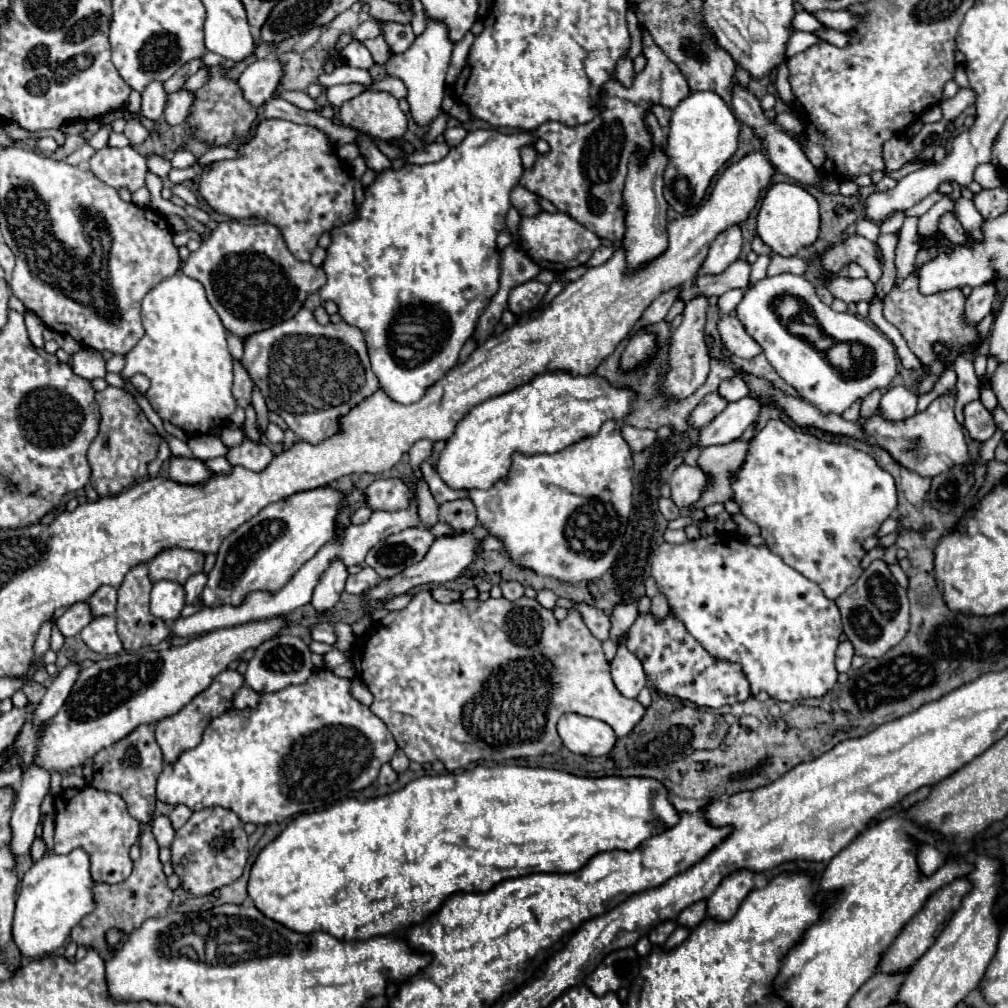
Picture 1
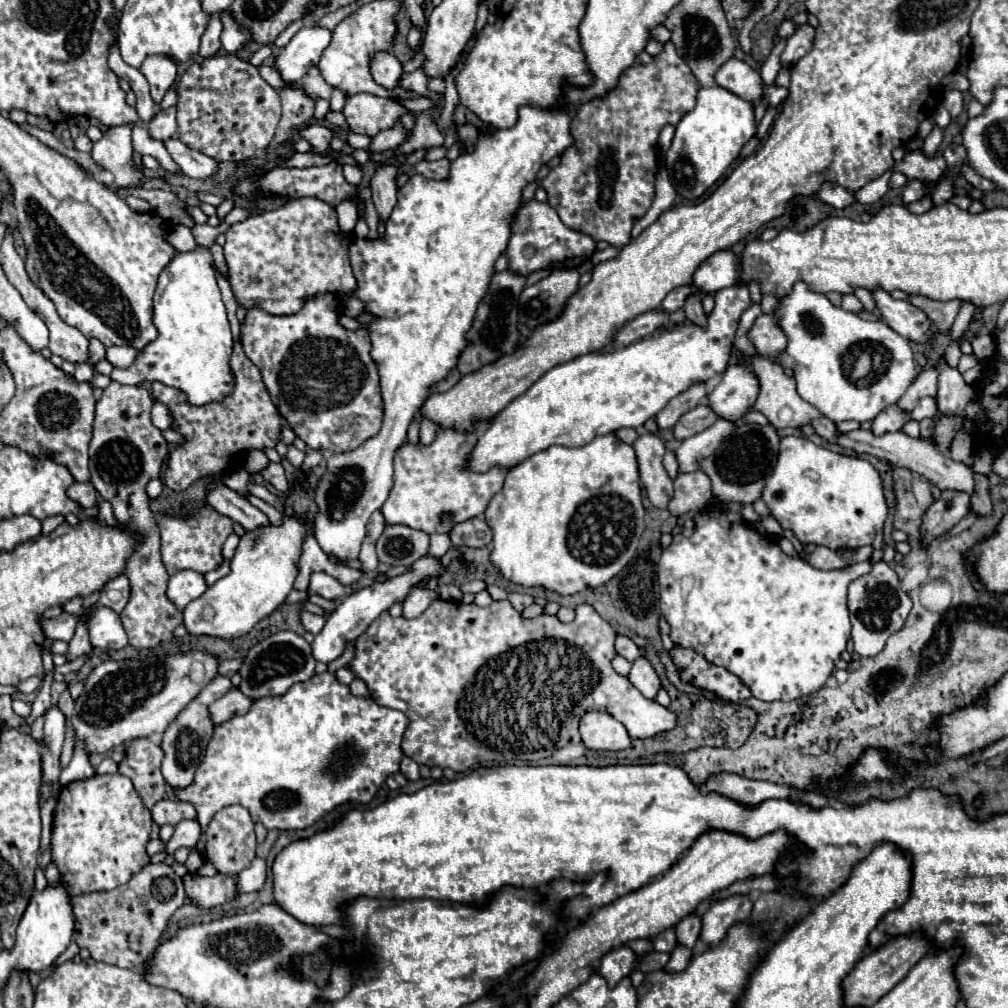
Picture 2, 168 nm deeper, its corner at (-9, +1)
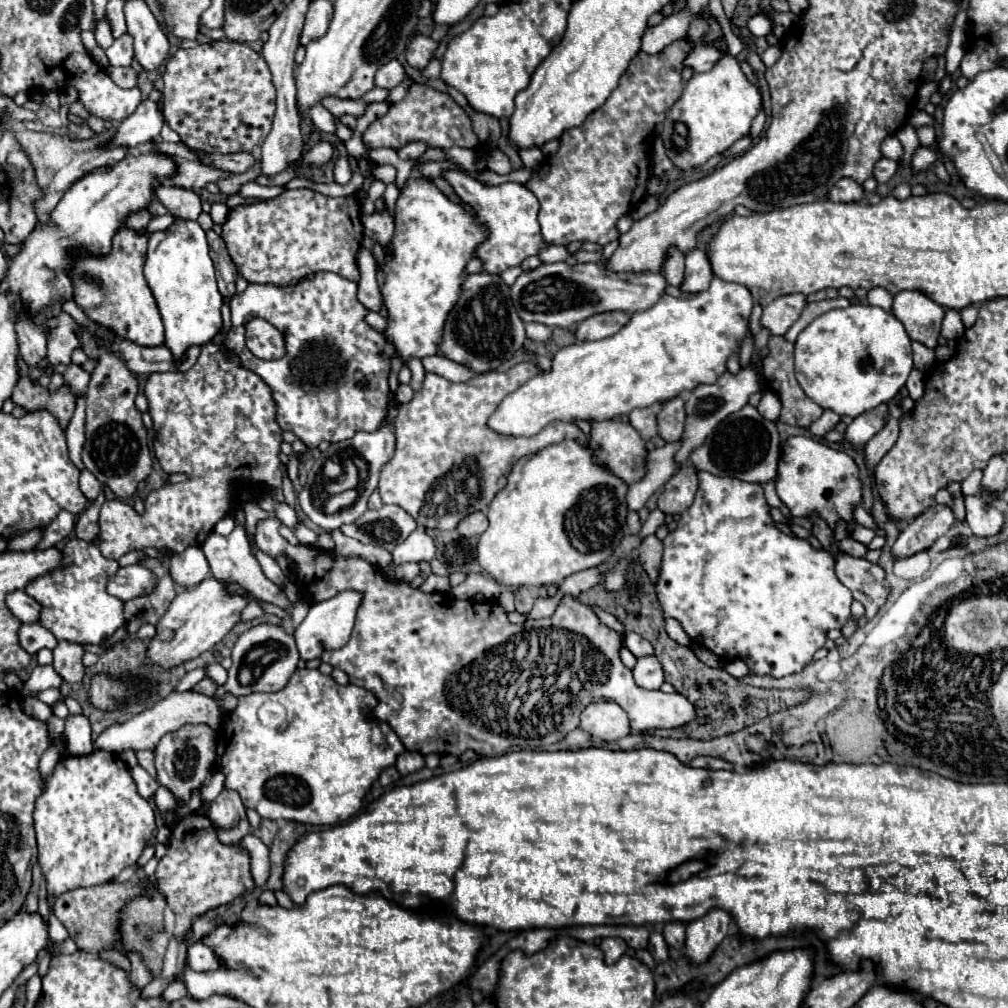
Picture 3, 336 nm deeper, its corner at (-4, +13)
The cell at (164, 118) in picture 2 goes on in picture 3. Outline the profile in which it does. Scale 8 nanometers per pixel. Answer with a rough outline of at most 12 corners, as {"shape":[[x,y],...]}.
{"shape":[[150,99],[122,119],[106,147],[136,147],[160,135],[164,117]]}

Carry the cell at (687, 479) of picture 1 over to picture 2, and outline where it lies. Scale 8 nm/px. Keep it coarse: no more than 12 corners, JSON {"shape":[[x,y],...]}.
{"shape":[[701,471],[679,473],[671,515],[703,509],[711,479]]}

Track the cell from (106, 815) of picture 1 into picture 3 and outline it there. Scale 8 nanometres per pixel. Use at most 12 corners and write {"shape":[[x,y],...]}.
{"shape":[[62,757],[36,799],[50,899],[134,865],[156,823],[126,761]]}

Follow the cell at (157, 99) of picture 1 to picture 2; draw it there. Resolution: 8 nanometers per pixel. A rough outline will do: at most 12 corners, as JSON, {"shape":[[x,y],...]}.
{"shape":[[163,55],[143,61],[141,73],[159,105],[175,83],[175,61]]}

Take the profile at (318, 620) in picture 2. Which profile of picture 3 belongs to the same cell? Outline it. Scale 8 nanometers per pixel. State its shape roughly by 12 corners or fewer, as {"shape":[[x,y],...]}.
{"shape":[[244,511],[236,529],[202,545],[212,575],[234,579],[254,597],[292,609],[250,553]]}

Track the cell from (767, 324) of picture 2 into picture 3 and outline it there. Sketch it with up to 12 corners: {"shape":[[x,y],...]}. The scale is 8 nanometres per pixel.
{"shape":[[802,293],[782,295],[762,311],[762,327],[784,335],[806,307]]}

